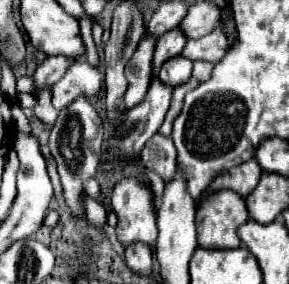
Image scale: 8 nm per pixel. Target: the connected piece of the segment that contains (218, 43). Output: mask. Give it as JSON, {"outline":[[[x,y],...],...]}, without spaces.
{"outline":[[[222,25],[214,29],[212,33],[200,37],[200,39],[190,39],[182,51],[184,57],[192,61],[210,61],[218,63],[230,48],[228,38],[222,31]]]}

